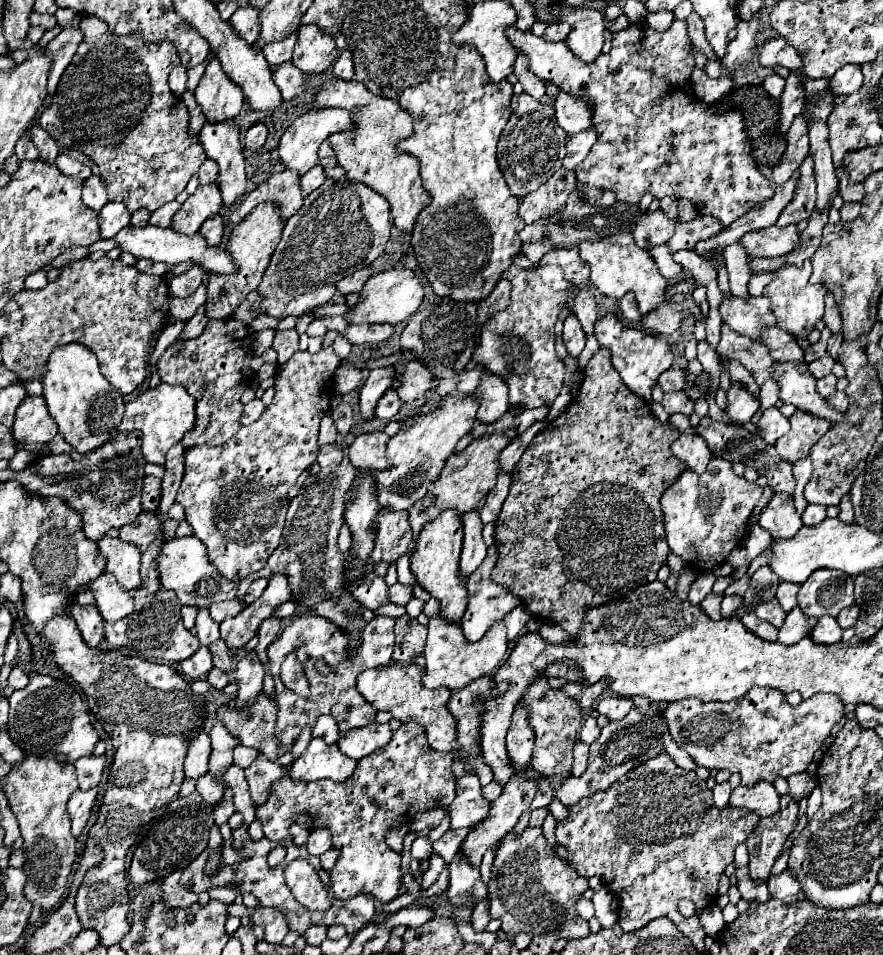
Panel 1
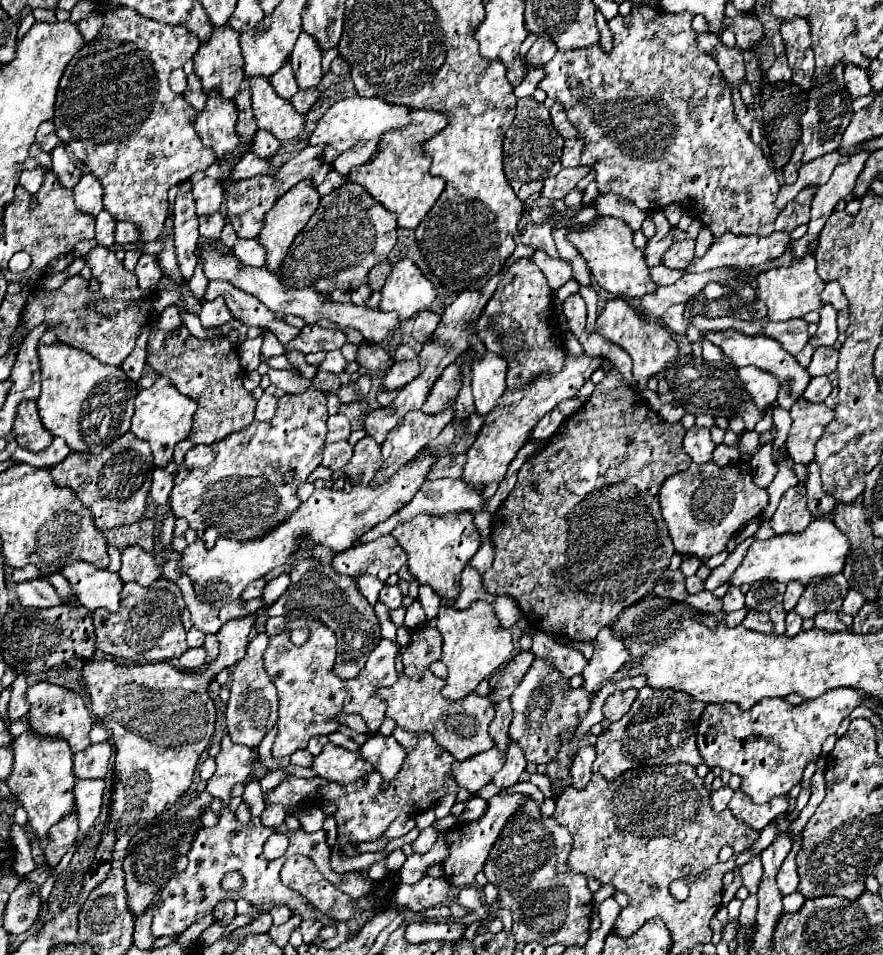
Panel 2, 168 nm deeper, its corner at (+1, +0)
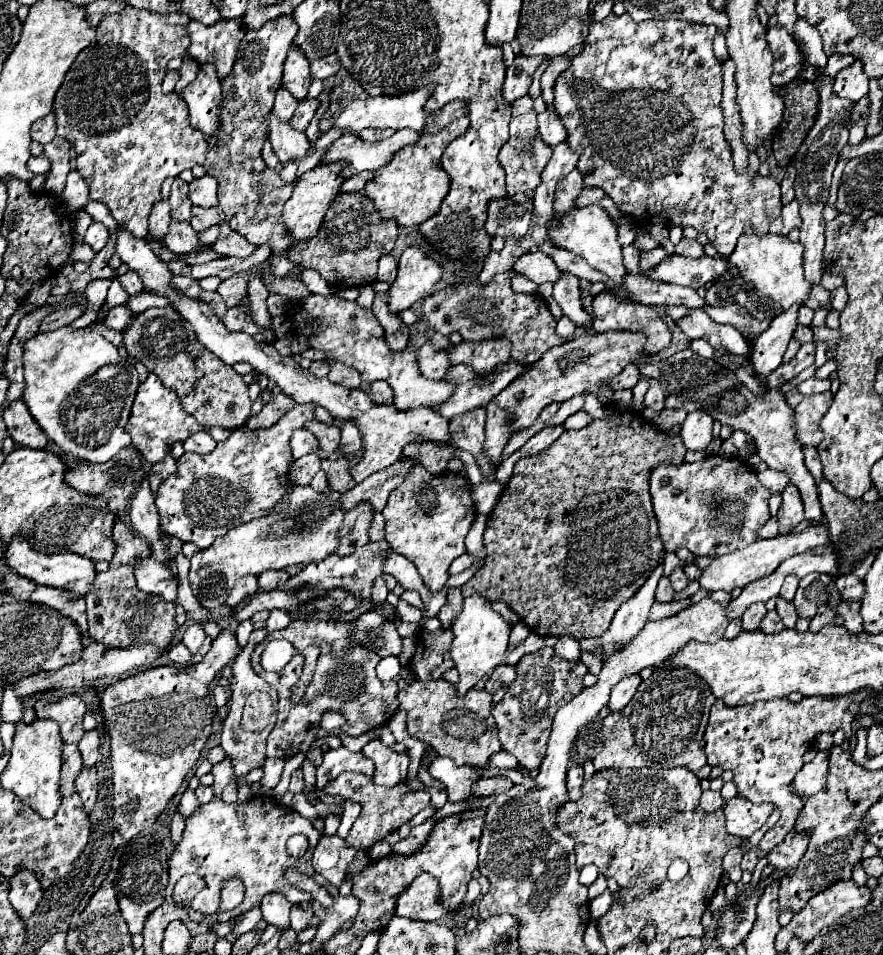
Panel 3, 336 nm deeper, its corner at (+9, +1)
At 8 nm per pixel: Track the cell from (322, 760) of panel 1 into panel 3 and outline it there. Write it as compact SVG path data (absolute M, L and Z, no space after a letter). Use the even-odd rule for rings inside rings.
M345 747L329 749L327 753L323 753L323 763L317 767L317 787L323 789L329 781L337 779L343 771L359 771L371 777L375 767L371 759L367 759L363 753L351 753Z

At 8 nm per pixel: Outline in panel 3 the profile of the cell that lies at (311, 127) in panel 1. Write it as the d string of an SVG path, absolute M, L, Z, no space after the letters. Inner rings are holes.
M423 89L423 91L415 91L415 93L407 93L401 97L387 97L387 95L379 95L379 97L367 97L367 99L357 99L347 103L345 111L335 119L331 129L343 129L345 135L357 135L363 129L415 129L421 131L425 125L425 117L427 113L423 111L423 105L427 101L427 95L431 95L431 89Z

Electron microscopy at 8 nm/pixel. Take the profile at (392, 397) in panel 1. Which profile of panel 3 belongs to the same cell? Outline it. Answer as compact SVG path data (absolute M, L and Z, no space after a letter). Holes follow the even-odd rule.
M375 381L371 383L371 399L377 405L393 405L393 395L391 395L391 387L383 381Z

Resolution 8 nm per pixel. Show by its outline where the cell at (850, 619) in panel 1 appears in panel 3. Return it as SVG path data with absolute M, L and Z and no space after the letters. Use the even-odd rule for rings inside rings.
M855 575L837 577L837 591L839 591L841 599L847 601L847 603L861 601L861 597L863 597L863 581L855 579Z

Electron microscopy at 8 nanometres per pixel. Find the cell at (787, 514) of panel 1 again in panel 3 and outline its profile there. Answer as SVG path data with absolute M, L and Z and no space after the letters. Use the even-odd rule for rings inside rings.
M787 485L787 489L783 491L783 501L781 501L781 509L777 513L777 521L779 521L779 533L785 535L789 531L793 531L805 517L803 517L803 503L799 497L799 491L795 485Z

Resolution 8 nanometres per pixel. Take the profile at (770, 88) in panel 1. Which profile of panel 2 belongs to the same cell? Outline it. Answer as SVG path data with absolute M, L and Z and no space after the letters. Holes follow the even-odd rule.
M781 52L781 54L777 56L777 60L773 62L773 66L767 70L767 80L769 80L769 82L781 82L781 80L789 82L789 80L791 80L791 68L789 68L789 64L787 64L785 52Z

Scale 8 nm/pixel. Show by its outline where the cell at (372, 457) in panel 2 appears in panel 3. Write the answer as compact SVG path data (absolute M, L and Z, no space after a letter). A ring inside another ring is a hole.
M345 457L337 459L333 465L331 465L329 461L323 461L323 463L321 463L321 469L331 475L329 487L331 487L333 491L345 493L345 491L349 491L349 489L355 487L355 479L351 477L351 463L349 463Z

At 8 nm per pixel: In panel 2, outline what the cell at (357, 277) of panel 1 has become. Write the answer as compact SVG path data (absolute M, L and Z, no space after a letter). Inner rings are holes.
M383 260L383 262L379 262L371 272L369 272L369 286L371 286L371 290L381 290L383 288L383 284L385 284L385 278L387 278L387 274L391 272L391 262L389 260Z

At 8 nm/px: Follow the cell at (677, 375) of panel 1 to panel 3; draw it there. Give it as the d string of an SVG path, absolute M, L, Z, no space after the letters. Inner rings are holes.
M649 379L649 391L645 395L645 405L655 409L655 411L661 411L663 409L663 401L665 401L665 393L663 393L661 385L655 379Z

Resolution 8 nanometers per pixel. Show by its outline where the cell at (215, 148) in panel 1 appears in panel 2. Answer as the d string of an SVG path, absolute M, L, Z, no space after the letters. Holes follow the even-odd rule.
M215 92L207 98L207 106L195 118L195 128L201 142L211 148L217 158L229 158L239 154L237 144L239 136L235 132L237 124L237 108L233 100L223 100L223 96L215 96Z

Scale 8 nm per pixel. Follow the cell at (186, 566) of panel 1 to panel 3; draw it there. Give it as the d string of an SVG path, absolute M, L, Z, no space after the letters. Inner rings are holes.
M293 487L289 507L279 515L265 515L231 529L227 535L217 537L209 549L201 549L191 557L189 583L197 601L211 609L221 607L235 581L243 575L259 575L269 569L285 569L295 563L321 561L335 553L341 543L339 529L345 511L337 501L325 503L325 493L307 487Z

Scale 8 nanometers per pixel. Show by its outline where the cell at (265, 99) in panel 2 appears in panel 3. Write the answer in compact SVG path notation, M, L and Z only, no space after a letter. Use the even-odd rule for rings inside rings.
M273 111L265 115L265 121L269 129L269 141L281 163L289 159L301 159L311 153L311 143L305 131L295 131L287 121L281 121Z

